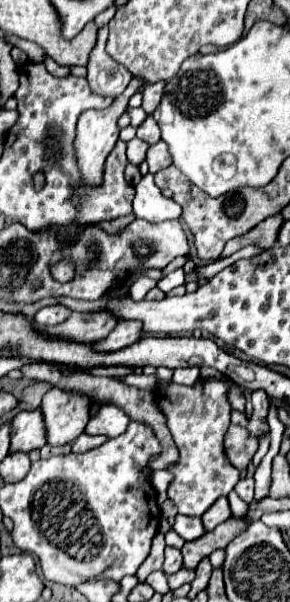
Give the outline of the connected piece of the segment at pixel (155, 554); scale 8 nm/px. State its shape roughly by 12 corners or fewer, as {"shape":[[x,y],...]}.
{"shape":[[156,533],[150,555],[138,569],[144,581],[164,563],[164,535]]}

